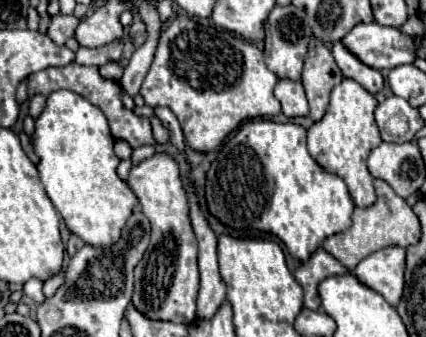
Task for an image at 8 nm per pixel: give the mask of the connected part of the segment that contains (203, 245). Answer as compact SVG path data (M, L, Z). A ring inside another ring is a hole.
M186 186L188 202L190 202L190 218L192 228L198 240L198 270L200 270L200 288L198 288L198 300L196 300L196 316L210 320L222 302L226 300L226 284L218 272L218 258L216 258L216 236L210 230L208 222L200 214L194 188Z

